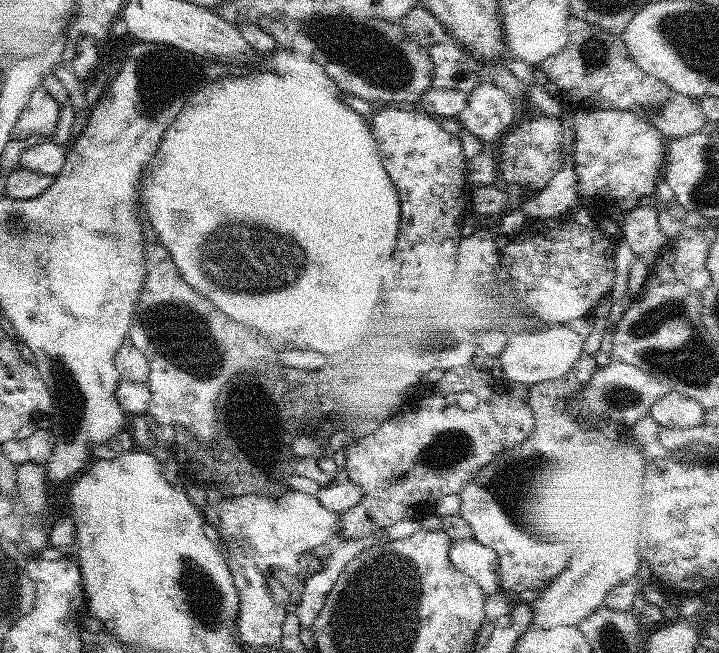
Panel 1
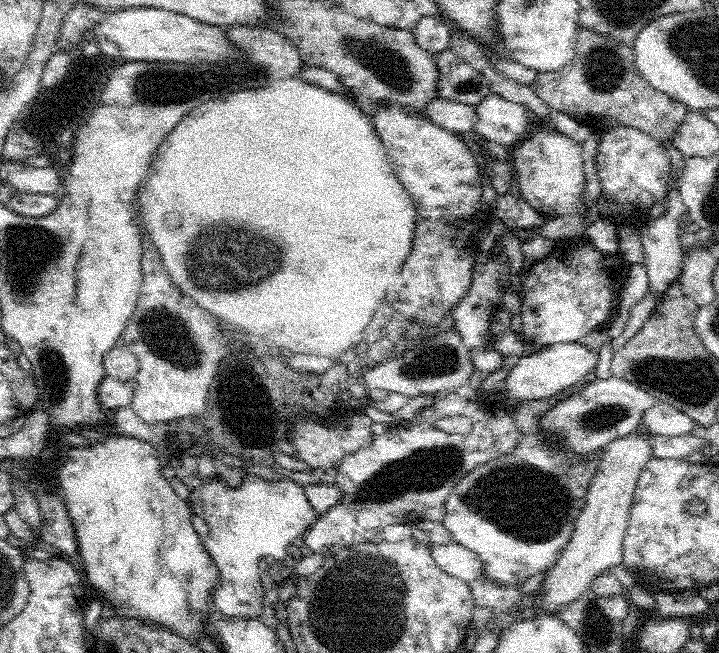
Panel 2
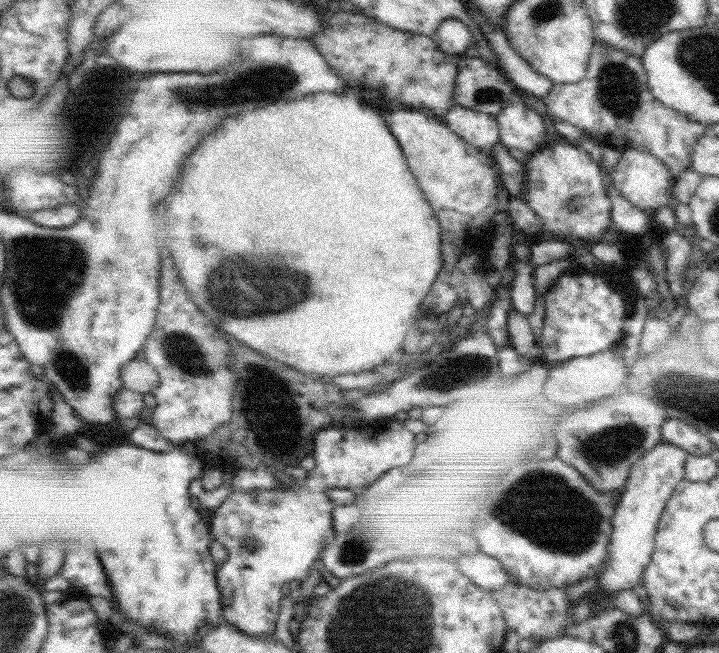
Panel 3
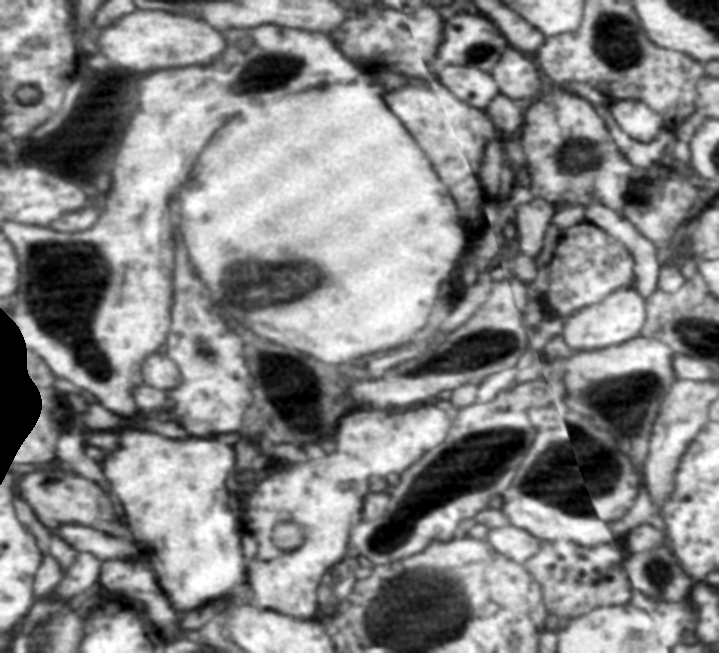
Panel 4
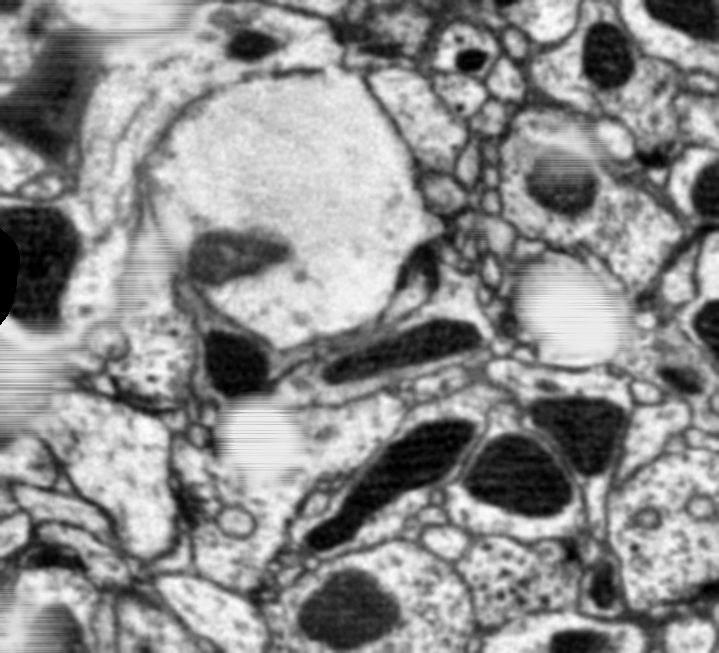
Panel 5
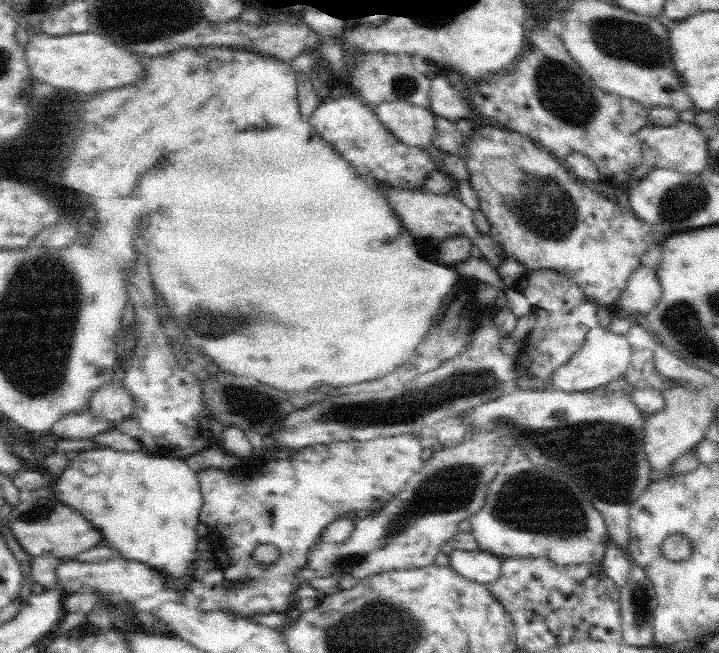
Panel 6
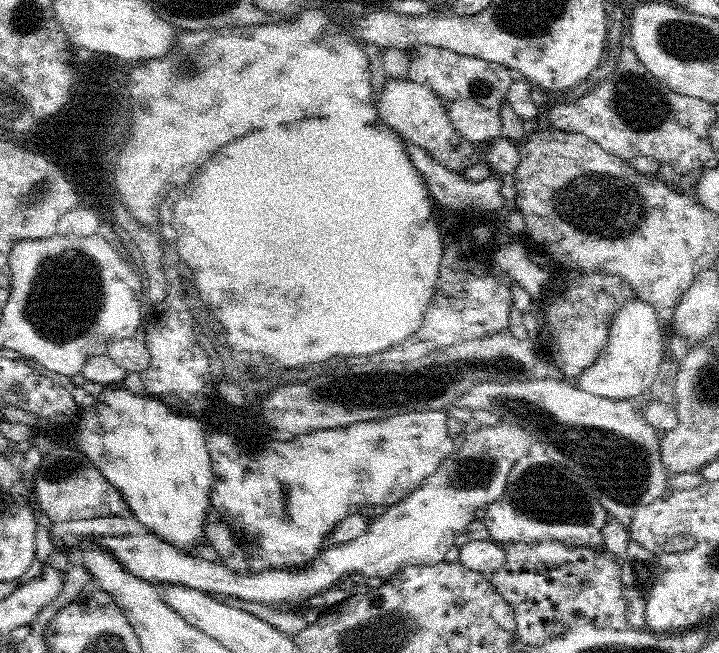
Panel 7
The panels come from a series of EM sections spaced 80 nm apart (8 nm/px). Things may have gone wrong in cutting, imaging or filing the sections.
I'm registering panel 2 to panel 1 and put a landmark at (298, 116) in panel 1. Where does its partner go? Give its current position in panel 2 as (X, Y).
(307, 121)

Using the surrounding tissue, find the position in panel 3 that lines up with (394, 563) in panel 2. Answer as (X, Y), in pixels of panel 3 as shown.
(424, 578)

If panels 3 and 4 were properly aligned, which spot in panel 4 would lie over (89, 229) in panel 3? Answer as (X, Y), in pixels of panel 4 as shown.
(103, 233)

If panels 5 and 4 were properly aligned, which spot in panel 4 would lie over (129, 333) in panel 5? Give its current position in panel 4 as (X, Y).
(176, 358)

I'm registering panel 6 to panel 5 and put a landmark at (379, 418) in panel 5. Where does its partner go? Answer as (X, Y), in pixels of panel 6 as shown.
(402, 458)

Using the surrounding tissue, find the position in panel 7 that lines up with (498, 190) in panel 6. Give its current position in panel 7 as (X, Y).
(547, 187)

